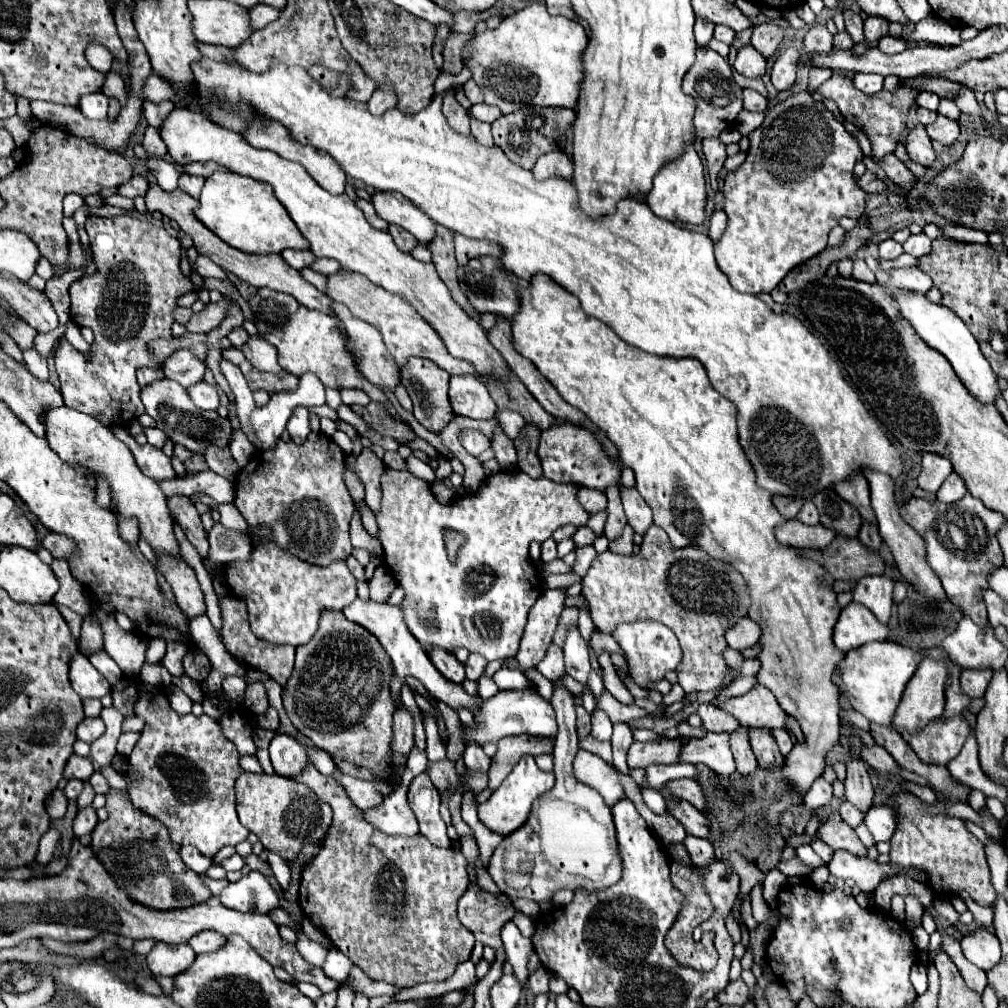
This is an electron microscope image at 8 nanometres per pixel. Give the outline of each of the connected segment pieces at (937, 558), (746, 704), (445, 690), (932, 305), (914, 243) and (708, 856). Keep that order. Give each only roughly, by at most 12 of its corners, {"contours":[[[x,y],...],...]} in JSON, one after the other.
{"contours":[[[966,494],[910,498],[902,518],[926,540],[948,598],[986,626],[982,590],[1002,566],[1006,518]],[[762,684],[720,708],[746,728],[788,730],[788,714]],[[356,598],[344,616],[364,624],[406,676],[450,708],[480,712],[482,698],[446,680],[410,634],[400,606]],[[926,294],[892,298],[916,334],[952,364],[982,404],[996,374],[966,324]],[[922,234],[904,242],[904,252],[920,258],[930,254],[932,240]],[[688,834],[682,844],[696,866],[706,866],[714,848],[706,838]]]}

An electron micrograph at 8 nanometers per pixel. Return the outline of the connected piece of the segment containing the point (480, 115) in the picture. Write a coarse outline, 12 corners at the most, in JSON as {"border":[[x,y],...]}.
{"border":[[474,104],[474,118],[490,124],[502,116],[500,108]]}

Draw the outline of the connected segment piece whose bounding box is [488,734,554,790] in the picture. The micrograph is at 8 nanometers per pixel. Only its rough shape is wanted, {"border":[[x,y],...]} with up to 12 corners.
{"border":[[506,736],[488,770],[496,790],[520,756],[552,752],[552,740]]}

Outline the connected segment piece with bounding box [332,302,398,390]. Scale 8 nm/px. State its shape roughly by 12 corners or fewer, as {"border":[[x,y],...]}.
{"border":[[342,302],[344,324],[360,372],[378,388],[398,384],[382,334]]}

